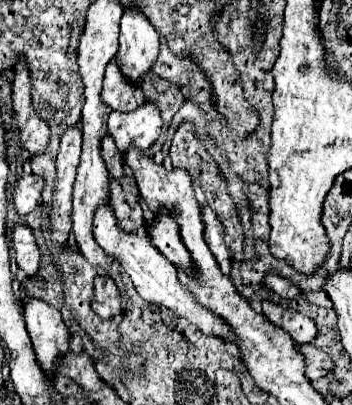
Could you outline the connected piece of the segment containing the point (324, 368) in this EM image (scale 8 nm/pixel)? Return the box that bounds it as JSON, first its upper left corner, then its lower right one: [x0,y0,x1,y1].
[297,343,335,381]

